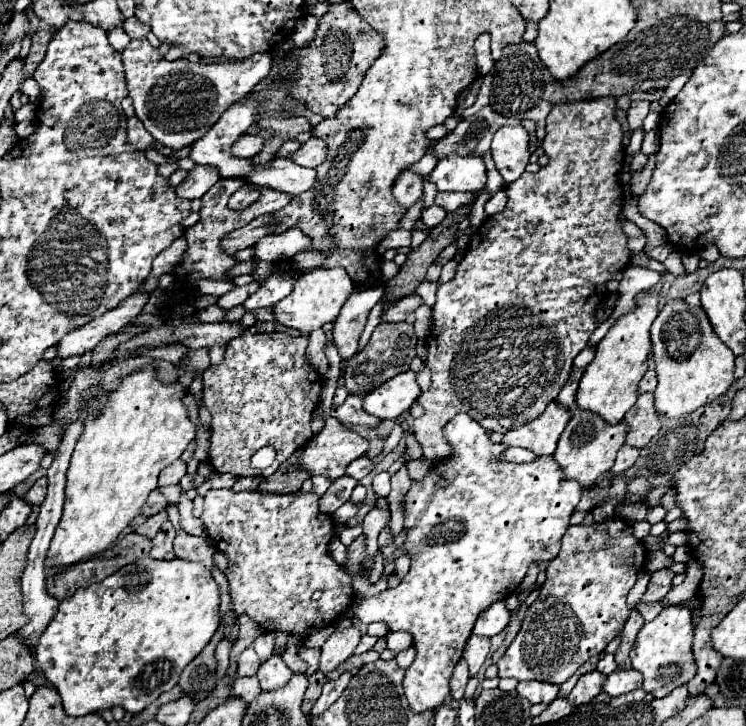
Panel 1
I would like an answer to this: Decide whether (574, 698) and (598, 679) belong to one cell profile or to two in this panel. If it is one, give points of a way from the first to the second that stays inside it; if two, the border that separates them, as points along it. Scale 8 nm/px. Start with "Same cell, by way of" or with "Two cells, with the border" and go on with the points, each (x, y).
Same cell, by way of (589, 690)

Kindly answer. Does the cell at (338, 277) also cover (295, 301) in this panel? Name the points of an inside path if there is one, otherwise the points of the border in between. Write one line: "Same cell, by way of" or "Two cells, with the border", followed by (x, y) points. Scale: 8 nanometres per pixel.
Same cell, by way of (315, 290)

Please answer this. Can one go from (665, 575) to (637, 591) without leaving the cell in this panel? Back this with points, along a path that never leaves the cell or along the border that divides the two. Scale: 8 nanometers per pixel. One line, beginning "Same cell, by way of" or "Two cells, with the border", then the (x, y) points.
Two cells, with the border (641, 601), (642, 596), (644, 596), (644, 592), (646, 592), (646, 590), (648, 589), (651, 574)

